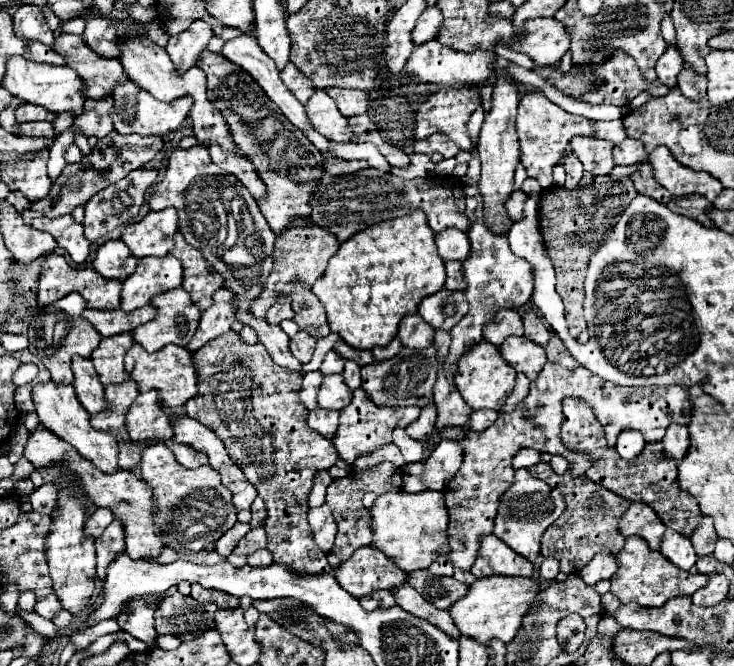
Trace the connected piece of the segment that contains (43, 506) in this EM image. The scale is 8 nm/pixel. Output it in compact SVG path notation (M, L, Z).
M44 484L38 490L34 490L30 494L30 502L32 502L32 510L40 512L40 514L54 514L54 506L56 506L56 486L54 484Z

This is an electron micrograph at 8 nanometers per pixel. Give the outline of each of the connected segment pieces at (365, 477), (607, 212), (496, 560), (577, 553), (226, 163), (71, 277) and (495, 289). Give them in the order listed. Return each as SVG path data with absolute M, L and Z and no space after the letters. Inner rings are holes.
M382 462L380 466L372 470L352 470L346 478L334 480L328 486L326 492L326 504L332 508L336 524L338 524L338 534L336 534L336 544L334 544L334 554L340 558L340 562L346 562L354 550L370 544L372 532L370 532L370 512L362 506L362 496L366 492L374 494L386 494L390 490L402 490L402 470L396 468L392 462Z
M584 174L582 186L576 190L566 190L558 186L550 186L540 194L540 232L544 236L544 244L548 248L548 256L557 272L556 292L564 300L566 318L570 322L570 334L576 338L582 330L586 330L583 316L584 280L590 256L598 250L604 240L604 234L616 224L616 218L626 210L626 206L636 198L630 178L612 180L610 176L594 176Z
M494 534L480 538L480 550L476 556L476 562L472 566L472 574L476 578L482 576L532 576L534 568L532 564L522 558L520 554L514 554L502 540L498 540Z
M538 462L538 464L530 466L528 472L534 474L534 478L542 478L544 482L548 482L548 486L558 488L564 494L564 500L568 504L564 514L546 530L546 534L542 538L540 554L544 558L548 558L548 556L556 558L562 566L562 572L572 574L572 572L580 572L582 566L586 566L586 562L590 562L590 558L598 550L608 548L608 550L614 550L614 554L618 554L622 550L626 538L618 532L618 520L630 506L630 502L626 498L606 490L604 486L598 486L596 482L590 482L586 476L574 478L570 472L560 476L546 462Z
M212 146L210 156L212 156L212 162L214 162L214 164L218 164L220 168L228 170L230 174L234 174L234 176L250 190L250 194L252 194L256 200L264 196L264 192L266 192L264 182L258 178L254 166L252 166L246 158L242 158L242 156L238 156L238 154L230 154L230 152L222 150L220 146Z
M50 254L44 260L42 270L40 270L36 300L38 300L38 306L48 306L48 304L52 304L52 302L68 296L70 292L78 292L78 294L86 296L86 308L114 310L114 308L120 306L120 290L122 290L122 284L118 280L106 280L94 268L72 268L70 264L66 264L64 256ZM114 292L116 292L116 296L114 296Z
M480 194L466 198L466 216L470 218L470 230L468 230L470 256L462 262L462 272L464 272L464 278L466 278L464 294L466 294L466 300L470 304L470 310L454 326L454 330L450 330L452 346L450 346L450 354L448 354L443 366L448 381L454 381L456 362L460 358L460 354L464 354L472 344L478 344L482 340L484 322L492 320L494 314L500 308L520 308L520 306L524 306L530 300L532 288L534 288L534 274L530 270L530 264L512 254L506 236L496 236L486 228L486 224L484 224L484 204L482 204Z

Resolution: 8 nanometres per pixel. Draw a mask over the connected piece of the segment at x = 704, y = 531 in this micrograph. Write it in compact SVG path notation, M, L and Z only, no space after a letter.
M702 516L700 520L700 528L694 532L692 536L692 544L696 548L696 554L698 556L708 556L714 552L714 544L716 544L718 536L714 532L714 524L710 522L710 518Z

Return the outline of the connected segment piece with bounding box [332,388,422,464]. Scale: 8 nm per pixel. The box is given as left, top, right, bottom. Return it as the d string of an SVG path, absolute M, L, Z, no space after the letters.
M356 390L352 396L352 402L340 412L340 426L334 434L334 448L338 450L338 456L350 464L356 462L362 454L372 452L378 446L390 444L392 442L392 430L394 428L406 428L410 422L418 420L418 414L422 410L418 406L408 406L408 408L380 408L370 398L364 394L364 390Z

